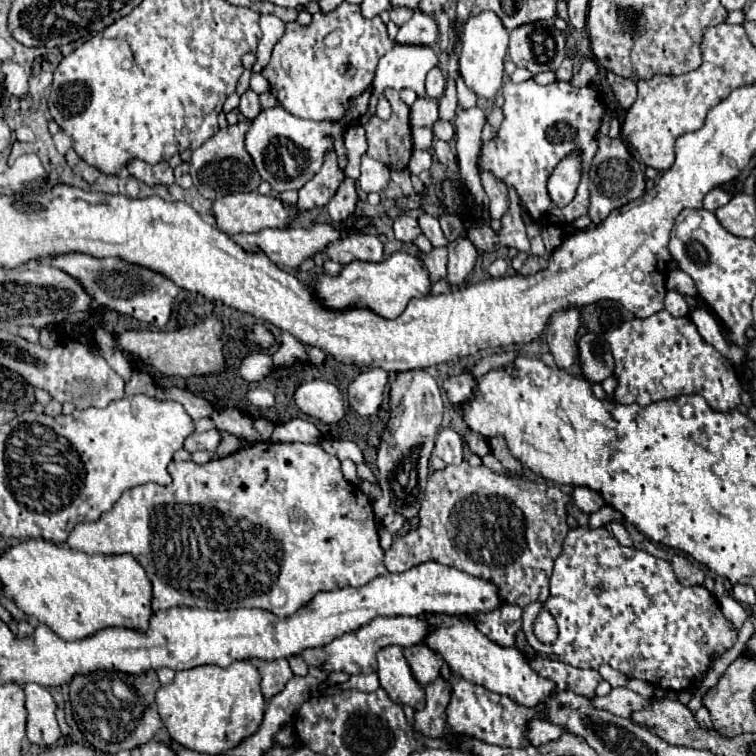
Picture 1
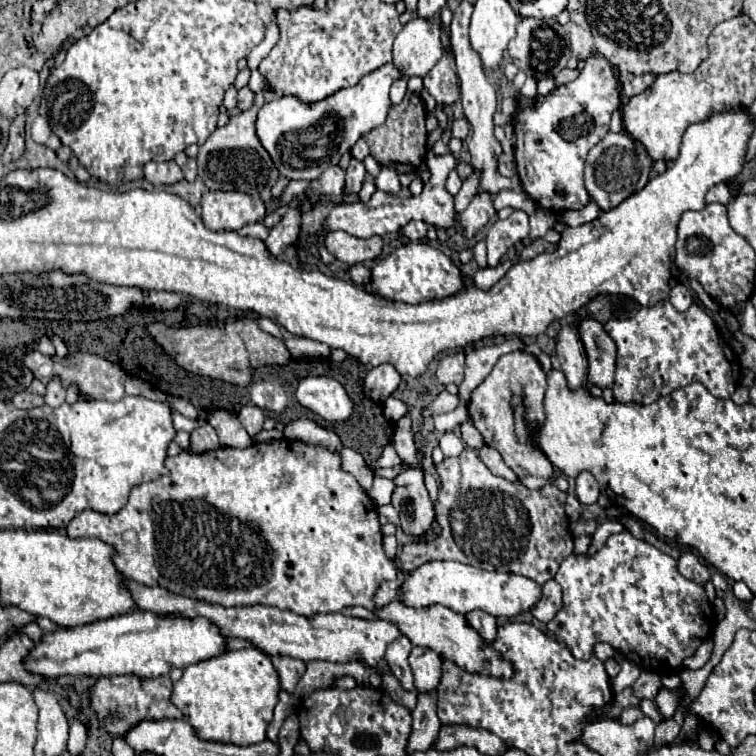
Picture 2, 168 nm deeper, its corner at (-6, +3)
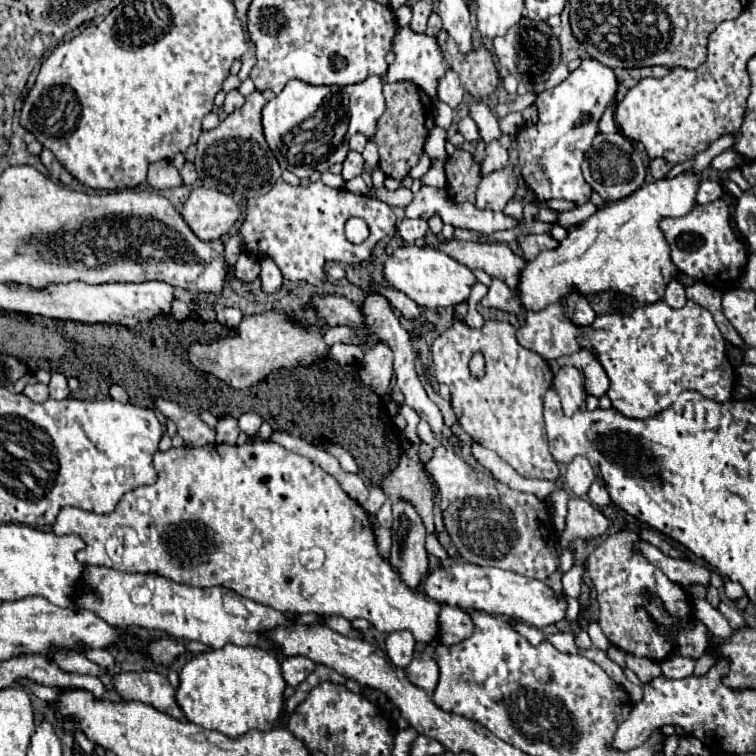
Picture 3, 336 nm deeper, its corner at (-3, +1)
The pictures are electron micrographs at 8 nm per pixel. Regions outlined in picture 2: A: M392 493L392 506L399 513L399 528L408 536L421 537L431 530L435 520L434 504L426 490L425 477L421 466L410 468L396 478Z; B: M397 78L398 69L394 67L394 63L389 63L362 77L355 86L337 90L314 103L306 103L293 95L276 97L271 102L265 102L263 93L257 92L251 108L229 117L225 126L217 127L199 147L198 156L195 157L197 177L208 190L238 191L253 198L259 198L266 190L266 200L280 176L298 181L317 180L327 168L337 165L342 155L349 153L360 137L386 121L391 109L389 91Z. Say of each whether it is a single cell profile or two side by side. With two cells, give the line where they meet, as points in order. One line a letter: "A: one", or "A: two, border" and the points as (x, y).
A: one
B: two, border (265, 102), (256, 112), (254, 127), (257, 138), (281, 175)

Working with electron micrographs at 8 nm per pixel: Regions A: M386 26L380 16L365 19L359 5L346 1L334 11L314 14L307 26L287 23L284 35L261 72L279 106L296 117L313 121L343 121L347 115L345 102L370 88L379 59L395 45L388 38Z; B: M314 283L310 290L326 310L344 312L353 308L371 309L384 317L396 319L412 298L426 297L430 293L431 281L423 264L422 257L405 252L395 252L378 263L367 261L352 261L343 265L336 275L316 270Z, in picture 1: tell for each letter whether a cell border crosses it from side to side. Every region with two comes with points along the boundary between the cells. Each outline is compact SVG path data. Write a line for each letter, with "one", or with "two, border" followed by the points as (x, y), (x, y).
A: one
B: one

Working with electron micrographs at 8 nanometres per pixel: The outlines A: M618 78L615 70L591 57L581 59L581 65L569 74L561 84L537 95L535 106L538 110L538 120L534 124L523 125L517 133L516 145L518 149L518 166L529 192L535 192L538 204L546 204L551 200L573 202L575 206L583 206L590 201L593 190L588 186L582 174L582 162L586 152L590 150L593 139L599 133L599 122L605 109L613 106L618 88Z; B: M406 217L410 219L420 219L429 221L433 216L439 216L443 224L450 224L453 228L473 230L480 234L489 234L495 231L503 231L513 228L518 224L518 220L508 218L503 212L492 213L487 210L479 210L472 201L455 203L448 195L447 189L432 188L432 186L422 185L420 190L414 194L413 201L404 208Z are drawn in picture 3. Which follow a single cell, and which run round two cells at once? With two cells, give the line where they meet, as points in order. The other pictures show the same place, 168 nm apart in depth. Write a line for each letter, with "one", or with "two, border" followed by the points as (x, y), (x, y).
A: one
B: one

